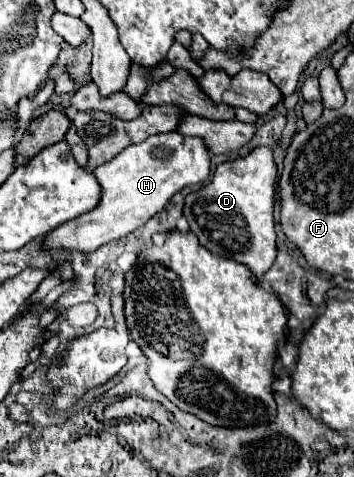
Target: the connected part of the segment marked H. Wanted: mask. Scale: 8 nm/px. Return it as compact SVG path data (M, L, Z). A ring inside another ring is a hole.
M179 131L151 135L143 143L123 149L113 161L103 163L93 171L103 187L101 203L91 213L55 227L47 235L45 247L91 253L113 239L121 239L143 227L171 201L175 193L187 185L205 183L209 169L211 157L201 137L187 137Z

